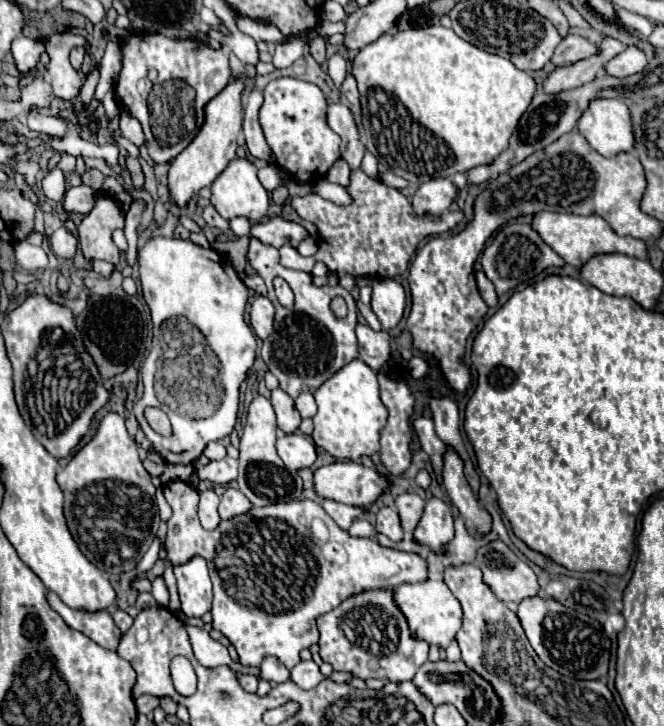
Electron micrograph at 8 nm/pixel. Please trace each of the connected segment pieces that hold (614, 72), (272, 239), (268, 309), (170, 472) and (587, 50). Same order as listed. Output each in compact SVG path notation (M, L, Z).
M627 46L621 54L617 54L613 60L605 64L609 76L621 76L621 78L643 72L645 68L647 68L647 56L637 46Z
M275 216L267 222L253 224L251 236L261 240L263 244L269 244L275 248L281 248L281 246L297 248L307 238L307 230L297 222L285 220L283 216Z
M257 296L251 304L251 328L259 340L265 340L273 330L273 314L275 308L267 296Z
M167 464L165 472L159 476L161 482L171 482L171 480L183 480L187 482L193 472L191 464Z
M569 34L561 40L561 44L557 46L551 62L555 66L569 66L569 64L575 64L579 60L585 60L585 58L591 58L595 54L599 54L601 48L597 44L593 44L591 40L583 38L583 36L575 36L575 34Z

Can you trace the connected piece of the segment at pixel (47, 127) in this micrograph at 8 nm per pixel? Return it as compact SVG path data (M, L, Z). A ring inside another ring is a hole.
M29 112L27 126L39 134L49 134L49 136L63 136L67 128L65 120L61 120L59 116L45 116L41 112Z

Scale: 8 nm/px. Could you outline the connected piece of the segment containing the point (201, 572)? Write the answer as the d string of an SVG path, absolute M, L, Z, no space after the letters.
M193 556L185 564L173 566L179 598L181 598L181 610L185 616L203 616L211 610L211 580L207 562L201 556Z

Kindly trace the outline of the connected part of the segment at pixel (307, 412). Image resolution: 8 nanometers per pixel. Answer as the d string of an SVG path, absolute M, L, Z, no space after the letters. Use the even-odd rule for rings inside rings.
M303 392L303 394L295 400L295 406L297 406L297 410L299 410L299 414L301 414L303 418L313 418L315 412L317 412L317 404L315 404L315 400L313 400L313 396L311 396L309 392Z

